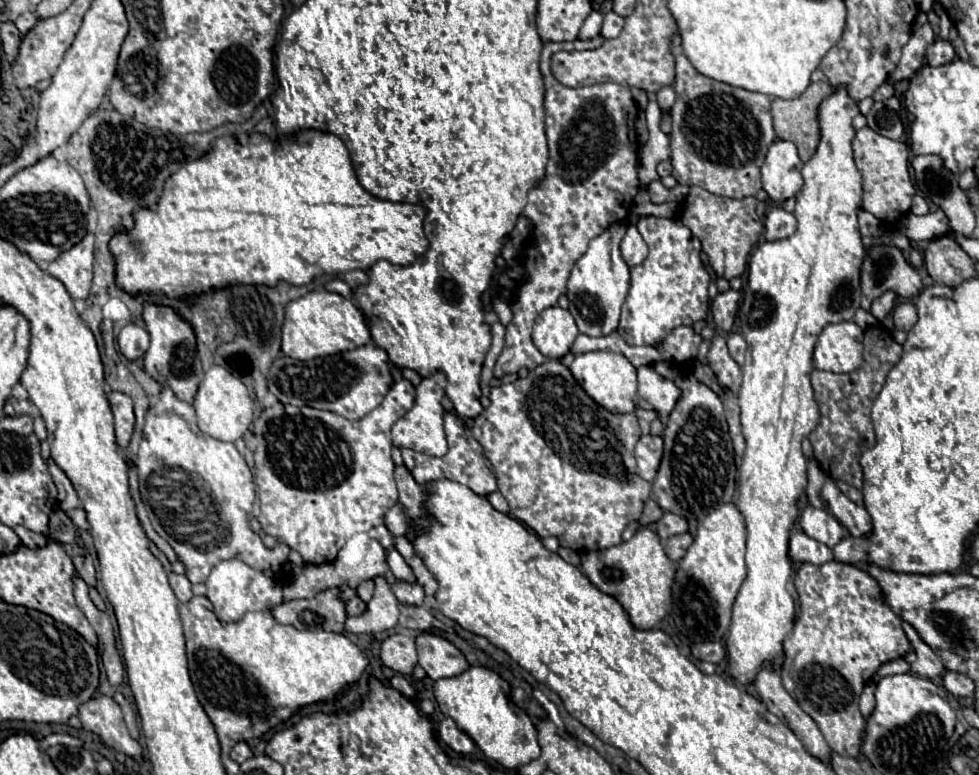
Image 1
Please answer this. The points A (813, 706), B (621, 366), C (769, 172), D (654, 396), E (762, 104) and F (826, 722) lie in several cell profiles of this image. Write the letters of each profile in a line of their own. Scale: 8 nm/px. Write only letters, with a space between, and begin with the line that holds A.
A F
B
C
D
E

